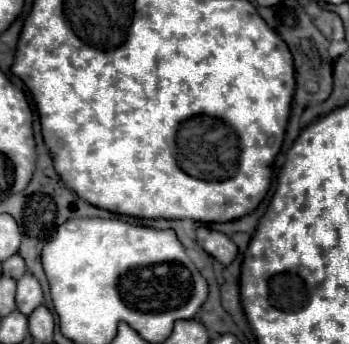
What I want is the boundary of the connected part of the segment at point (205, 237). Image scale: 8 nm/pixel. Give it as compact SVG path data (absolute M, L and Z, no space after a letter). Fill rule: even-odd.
M200 227L196 231L198 235L198 243L204 251L208 251L214 259L218 259L222 265L230 265L238 253L238 247L220 231L214 231L214 229L206 229L206 227Z

